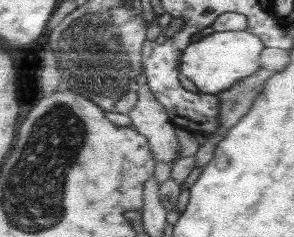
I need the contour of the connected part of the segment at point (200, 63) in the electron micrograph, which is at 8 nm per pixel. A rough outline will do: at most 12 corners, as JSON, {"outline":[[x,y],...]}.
{"outline":[[249,30],[213,32],[180,55],[199,92],[218,94],[261,68]]}

